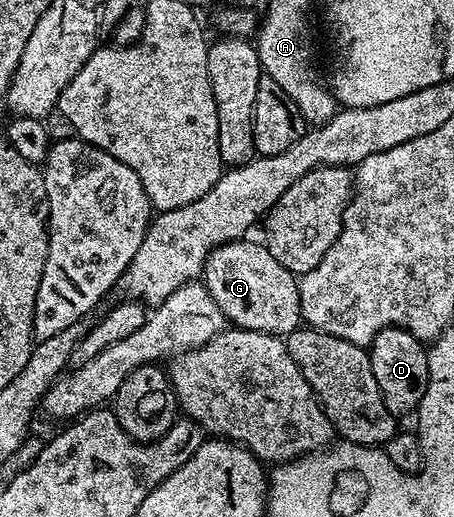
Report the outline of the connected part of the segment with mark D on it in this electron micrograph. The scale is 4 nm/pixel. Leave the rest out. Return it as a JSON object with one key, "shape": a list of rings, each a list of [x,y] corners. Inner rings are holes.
{"shape":[[[389,326],[381,330],[370,341],[368,351],[372,373],[376,378],[376,384],[379,385],[380,392],[383,394],[388,412],[395,416],[413,415],[424,400],[424,392],[430,383],[427,347],[419,338],[412,336],[408,331],[401,330],[398,326]]]}

